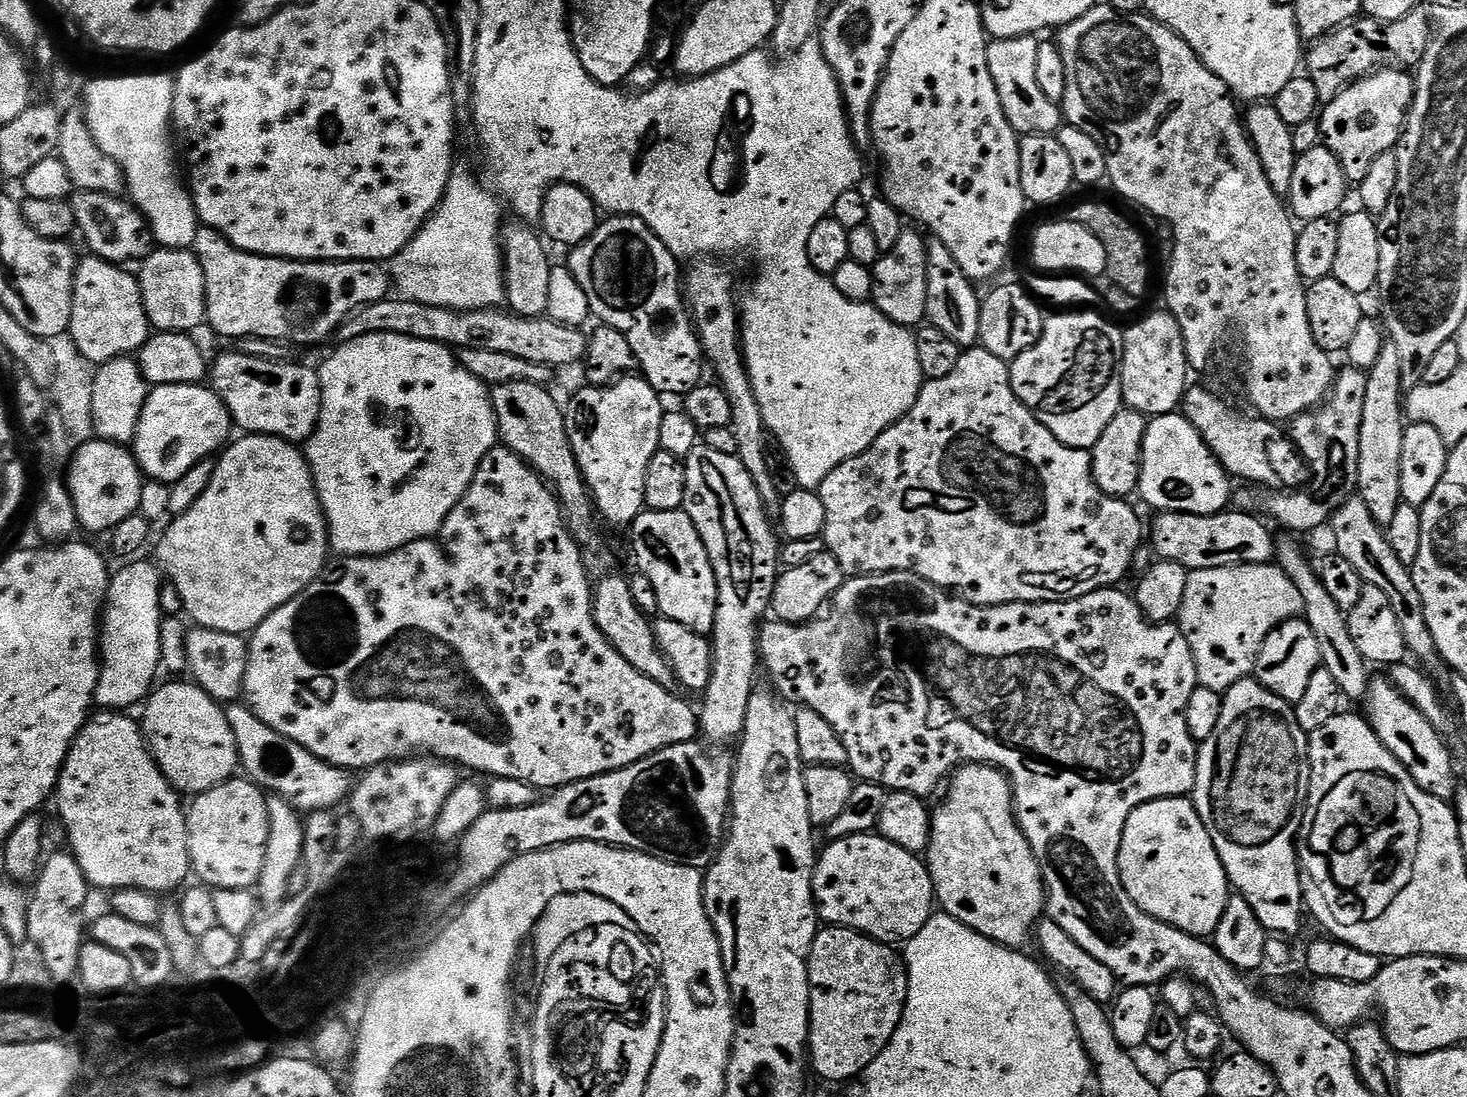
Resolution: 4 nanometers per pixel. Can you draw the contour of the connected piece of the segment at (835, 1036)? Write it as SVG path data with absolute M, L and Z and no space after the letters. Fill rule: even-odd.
M835 926L821 927L812 943L812 953L808 959L808 981L812 987L810 994L810 1068L824 1080L852 1080L859 1077L882 1054L882 1050L892 1040L896 1027L900 1025L900 1019L906 1006L908 997L908 967L904 965L901 953L891 944L883 944L881 940L875 940L872 936L865 936L863 932L855 932L853 928L837 928Z

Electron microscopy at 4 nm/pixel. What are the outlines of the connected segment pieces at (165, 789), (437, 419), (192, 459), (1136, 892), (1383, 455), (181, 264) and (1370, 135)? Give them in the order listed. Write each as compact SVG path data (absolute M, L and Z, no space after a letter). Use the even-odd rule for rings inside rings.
M100 710L85 723L80 732L72 741L72 749L68 751L68 757L64 759L64 767L60 769L60 783L58 785L58 797L60 796L60 816L64 819L64 828L68 831L68 844L73 856L75 856L78 866L82 866L82 874L87 878L89 885L93 889L108 888L137 888L143 892L153 894L165 894L172 892L176 887L179 889L187 876L192 872L192 859L188 853L188 817L185 805L180 805L181 797L178 795L172 783L164 777L162 770L156 765L156 760L152 757L151 751L146 747L144 734L139 723L131 720L131 715L120 710Z
M366 334L362 338L354 338L350 342L340 344L325 358L324 365L319 365L318 371L324 401L320 407L320 423L306 442L306 455L316 483L316 493L324 510L324 518L328 521L331 551L341 552L339 555L344 558L384 556L416 540L435 537L444 527L454 506L458 506L460 499L468 493L482 458L486 458L491 448L497 447L496 410L492 405L489 385L483 384L470 370L466 370L466 366L460 364L457 353L448 345L422 342L418 338L406 338L402 334Z
M157 384L148 393L148 401L138 422L134 455L148 480L173 485L198 462L215 457L225 447L224 436L231 437L234 421L215 390L204 392L205 385Z
M1167 796L1164 800L1151 800L1135 808L1122 834L1118 870L1126 894L1130 894L1136 905L1155 920L1173 924L1178 930L1201 938L1211 937L1218 922L1222 922L1230 895L1228 875L1218 858L1212 835L1206 830L1204 820L1191 799Z
M1391 342L1385 343L1378 362L1374 362L1368 372L1366 410L1363 411L1358 460L1359 499L1370 506L1372 517L1382 526L1394 522L1394 514L1398 514L1398 506L1402 503L1402 442L1406 427L1406 408L1402 403L1404 387L1406 381L1402 374L1398 346Z
M161 247L153 251L139 267L140 293L151 327L156 332L195 333L195 328L200 323L203 325L208 315L206 278L195 251Z
M1385 68L1365 76L1323 105L1318 116L1320 134L1323 143L1340 159L1349 185L1359 186L1372 163L1401 143L1415 95L1416 85L1407 71Z

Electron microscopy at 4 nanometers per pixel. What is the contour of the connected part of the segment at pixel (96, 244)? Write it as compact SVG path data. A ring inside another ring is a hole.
M78 190L73 193L70 203L74 210L77 231L82 234L93 255L112 264L123 265L132 260L141 261L151 253L154 246L151 227L127 199Z

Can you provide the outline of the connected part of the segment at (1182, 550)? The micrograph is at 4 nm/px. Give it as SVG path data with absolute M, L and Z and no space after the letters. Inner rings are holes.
M1225 510L1222 512L1215 512L1213 516L1199 516L1198 514L1186 514L1185 512L1156 512L1154 518L1156 521L1153 522L1152 528L1150 524L1150 536L1152 532L1152 544L1156 547L1156 556L1161 560L1169 560L1170 562L1178 562L1184 568L1191 571L1210 570L1211 567L1230 567L1238 566L1239 564L1271 564L1273 563L1274 557L1278 552L1278 540L1277 537L1272 537L1272 532L1263 524L1265 521L1261 519L1259 515L1251 516L1248 512L1232 512L1233 510Z

